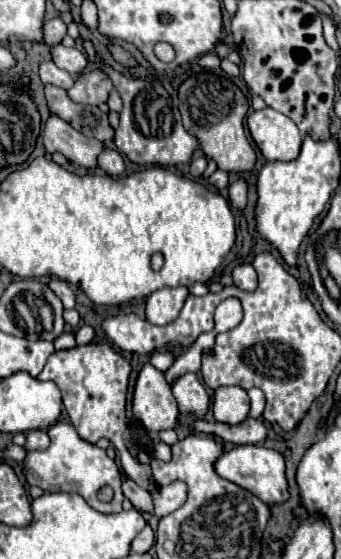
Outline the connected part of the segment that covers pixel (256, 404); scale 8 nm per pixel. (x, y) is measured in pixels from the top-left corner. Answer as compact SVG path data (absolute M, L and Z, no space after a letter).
M250 389L248 395L250 395L250 417L260 417L266 405L264 393L260 389Z

